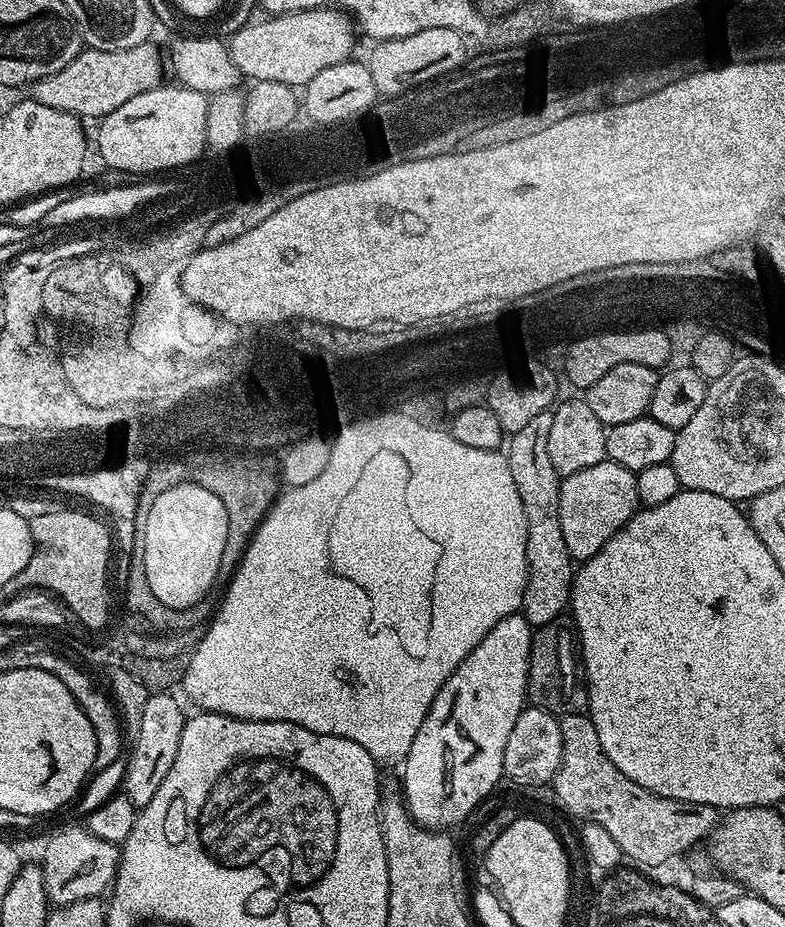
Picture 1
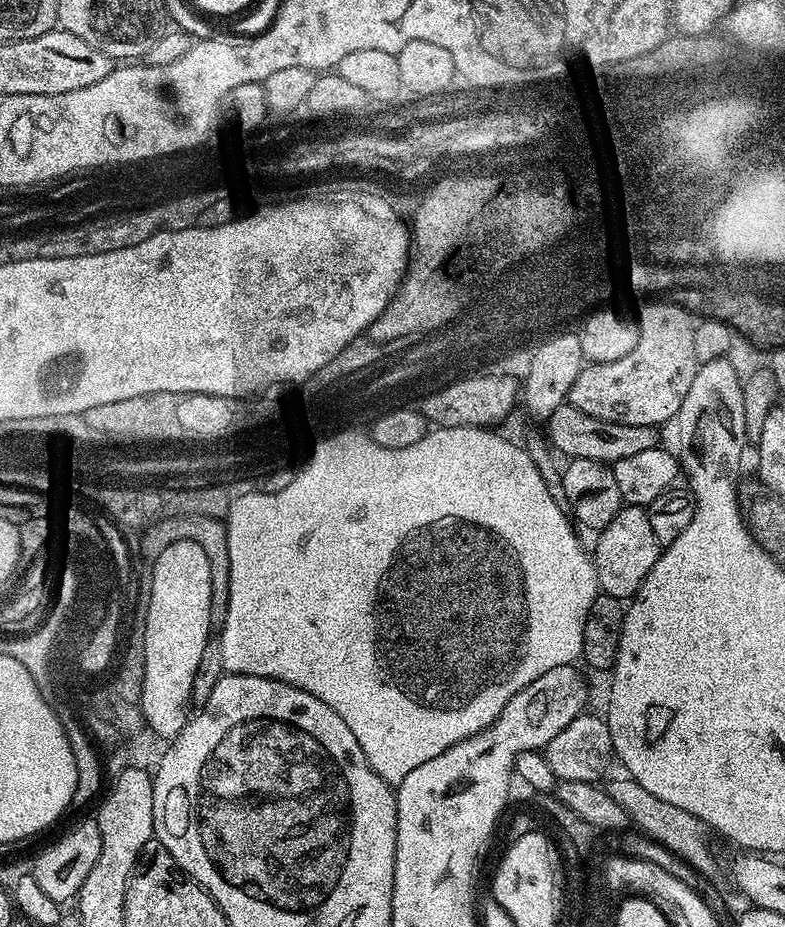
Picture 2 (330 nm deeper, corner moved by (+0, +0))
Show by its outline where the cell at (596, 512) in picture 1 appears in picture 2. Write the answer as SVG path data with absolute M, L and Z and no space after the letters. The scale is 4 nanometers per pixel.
M640 506L621 507L619 514L605 528L599 529L597 536L600 537L596 540L596 552L594 548L591 557L596 566L600 592L621 602L631 601L646 574L654 570L654 562L658 562L662 551L658 538L654 538L647 511Z

